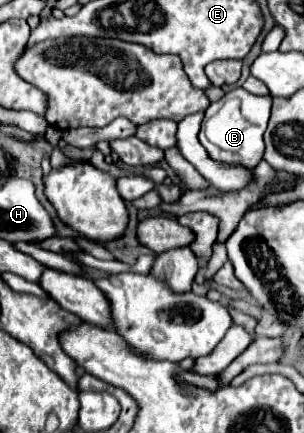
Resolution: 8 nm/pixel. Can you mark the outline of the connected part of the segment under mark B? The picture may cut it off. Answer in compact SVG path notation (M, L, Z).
M242 87L227 92L219 102L209 106L213 108L211 116L209 108L205 110L199 142L215 162L245 168L257 166L257 162L263 158L263 134L269 120L269 106L271 96L255 96Z

